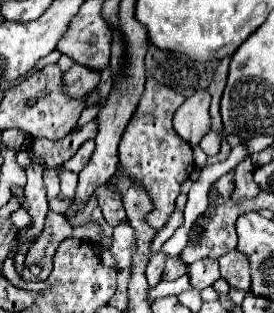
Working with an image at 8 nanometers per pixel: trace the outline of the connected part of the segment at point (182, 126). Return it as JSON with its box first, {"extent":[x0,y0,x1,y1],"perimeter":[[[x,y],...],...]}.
{"extent":[172,90,210,146],"perimeter":[[[200,90],[184,100],[184,104],[176,110],[172,126],[176,134],[186,140],[190,146],[196,146],[204,134],[210,132],[210,94]]]}

